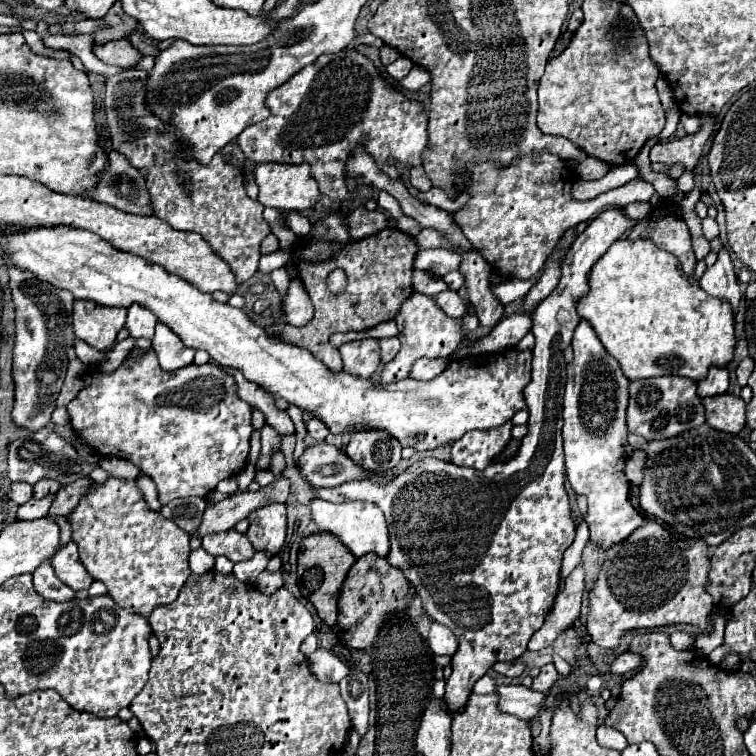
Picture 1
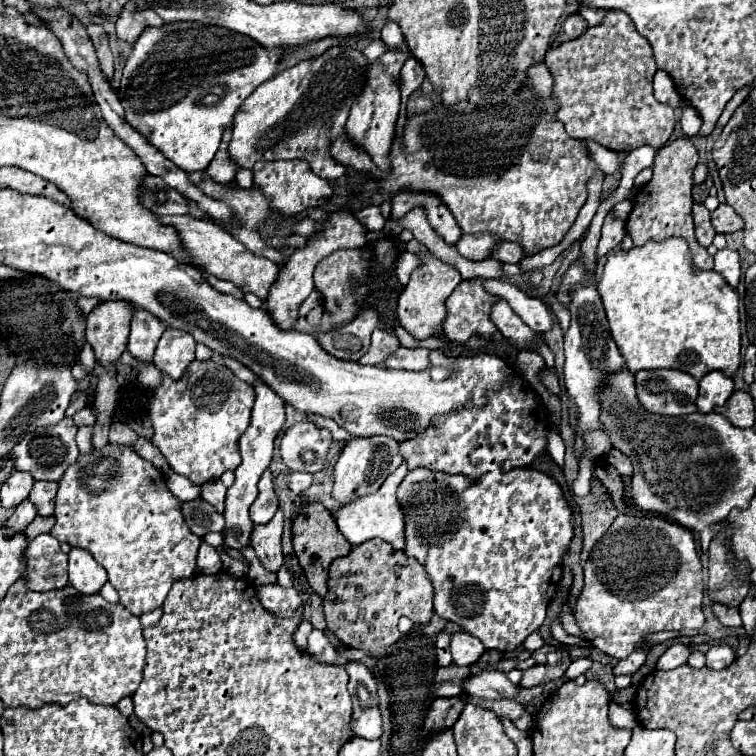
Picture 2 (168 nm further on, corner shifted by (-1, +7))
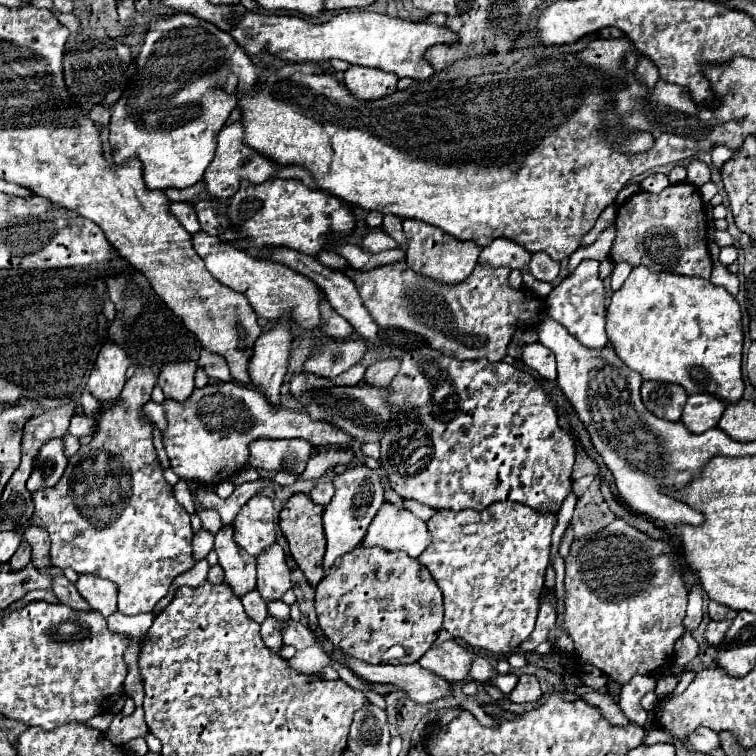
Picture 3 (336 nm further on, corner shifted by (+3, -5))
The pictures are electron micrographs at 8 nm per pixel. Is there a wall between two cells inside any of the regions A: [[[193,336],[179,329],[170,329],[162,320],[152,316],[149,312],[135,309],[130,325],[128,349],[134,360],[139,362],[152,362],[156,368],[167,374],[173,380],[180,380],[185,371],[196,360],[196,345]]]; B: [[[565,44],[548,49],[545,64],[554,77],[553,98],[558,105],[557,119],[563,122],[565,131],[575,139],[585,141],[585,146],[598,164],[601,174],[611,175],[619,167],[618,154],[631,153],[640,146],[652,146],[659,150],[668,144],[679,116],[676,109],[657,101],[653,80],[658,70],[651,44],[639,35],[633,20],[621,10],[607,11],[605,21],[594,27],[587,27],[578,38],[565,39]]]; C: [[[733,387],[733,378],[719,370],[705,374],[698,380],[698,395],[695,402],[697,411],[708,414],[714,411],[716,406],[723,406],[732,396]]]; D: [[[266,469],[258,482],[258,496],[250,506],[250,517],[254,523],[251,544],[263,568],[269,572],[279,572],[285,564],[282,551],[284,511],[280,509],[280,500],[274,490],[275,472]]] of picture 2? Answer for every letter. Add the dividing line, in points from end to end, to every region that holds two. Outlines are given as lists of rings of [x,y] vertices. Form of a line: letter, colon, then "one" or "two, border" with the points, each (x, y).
A: two, border (166, 327), (156, 343), (152, 361)
B: two, border (585, 142), (588, 139), (596, 141), (616, 153)
C: one
D: two, border (279, 509), (266, 523), (254, 525)

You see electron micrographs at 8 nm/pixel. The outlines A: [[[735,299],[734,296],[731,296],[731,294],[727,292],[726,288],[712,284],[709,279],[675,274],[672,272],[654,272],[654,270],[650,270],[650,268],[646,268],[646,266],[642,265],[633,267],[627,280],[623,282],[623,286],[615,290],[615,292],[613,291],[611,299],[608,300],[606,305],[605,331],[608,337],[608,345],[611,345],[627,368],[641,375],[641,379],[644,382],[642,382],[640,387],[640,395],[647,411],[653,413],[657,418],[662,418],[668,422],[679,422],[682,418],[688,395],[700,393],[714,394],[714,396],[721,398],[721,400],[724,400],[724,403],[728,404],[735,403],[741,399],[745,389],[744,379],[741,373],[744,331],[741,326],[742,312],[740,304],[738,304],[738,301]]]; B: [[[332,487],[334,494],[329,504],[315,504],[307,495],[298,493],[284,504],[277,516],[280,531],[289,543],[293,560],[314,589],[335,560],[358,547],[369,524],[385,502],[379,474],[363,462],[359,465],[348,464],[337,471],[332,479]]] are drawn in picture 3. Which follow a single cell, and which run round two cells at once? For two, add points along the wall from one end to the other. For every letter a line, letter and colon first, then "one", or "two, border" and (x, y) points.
A: two, border (644, 381), (657, 380), (678, 383), (688, 394)
B: two, border (324, 506), (321, 517), (325, 539), (325, 553), (322, 565), (326, 570)

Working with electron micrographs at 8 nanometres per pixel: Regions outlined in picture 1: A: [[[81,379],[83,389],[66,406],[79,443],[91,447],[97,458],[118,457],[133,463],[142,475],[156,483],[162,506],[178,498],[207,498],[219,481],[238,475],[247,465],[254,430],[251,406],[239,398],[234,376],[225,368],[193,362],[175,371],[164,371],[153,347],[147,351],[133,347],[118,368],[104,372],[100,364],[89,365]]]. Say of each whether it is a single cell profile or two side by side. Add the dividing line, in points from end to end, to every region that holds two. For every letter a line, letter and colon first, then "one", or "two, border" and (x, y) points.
A: one

